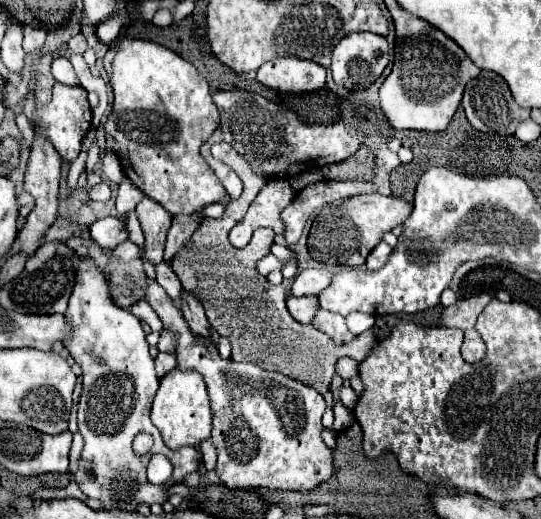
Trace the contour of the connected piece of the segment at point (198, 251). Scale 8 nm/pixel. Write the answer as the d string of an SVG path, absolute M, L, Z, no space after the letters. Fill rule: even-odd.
M228 143L212 145L212 155L226 165L230 165L238 177L244 181L244 191L238 199L230 199L224 207L222 217L206 217L198 229L192 233L192 239L172 257L172 269L180 277L180 283L186 291L194 293L202 303L210 325L232 343L232 359L256 363L266 371L276 371L298 379L304 385L314 387L322 395L330 387L334 375L334 363L340 357L354 357L358 363L370 353L376 343L374 327L358 335L356 339L336 345L326 333L314 329L312 325L302 325L292 319L286 309L286 291L282 285L270 285L266 277L258 275L256 261L270 253L274 243L272 229L254 231L250 243L242 249L236 249L228 241L228 231L246 215L250 203L258 191L268 183L268 177L256 175L248 161L240 157Z

